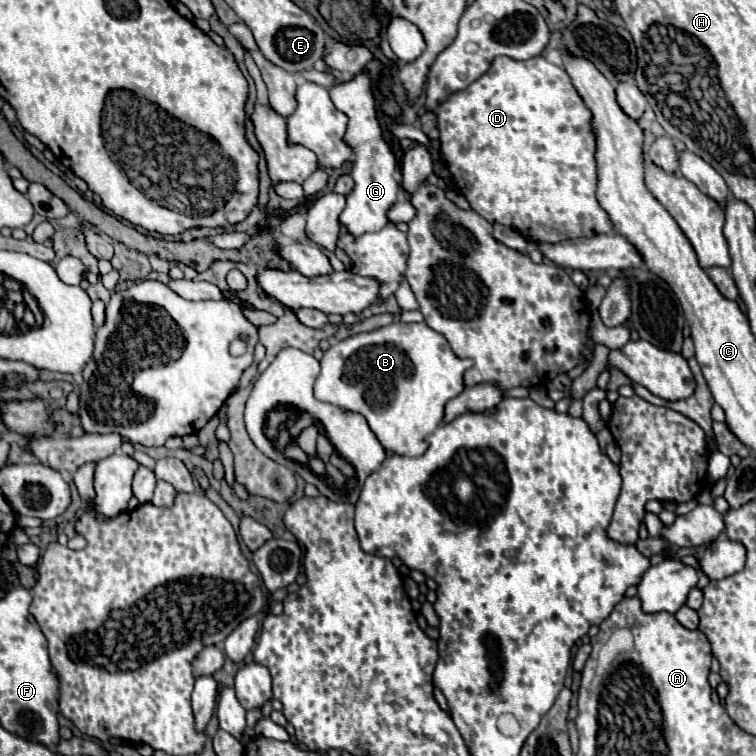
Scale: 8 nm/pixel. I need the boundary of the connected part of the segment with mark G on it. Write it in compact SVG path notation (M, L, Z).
M360 73L354 79L338 87L332 87L330 95L336 107L344 111L350 119L344 139L348 139L348 145L352 145L354 149L354 163L352 163L354 189L346 195L346 207L340 213L340 225L346 227L346 231L352 233L354 237L360 237L366 231L380 231L384 225L390 223L388 211L398 201L400 191L400 183L394 179L398 162L394 159L388 143L382 139L380 121L374 109L376 101L370 89L370 77L366 73Z

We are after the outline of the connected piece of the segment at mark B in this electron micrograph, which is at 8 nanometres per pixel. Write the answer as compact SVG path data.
M394 321L386 327L368 333L356 333L330 345L330 349L324 351L320 367L322 371L314 387L318 401L364 415L378 441L390 455L418 457L428 449L428 435L432 435L432 431L444 419L446 403L464 391L464 371L472 367L472 359L454 355L446 337L430 329L426 323Z

